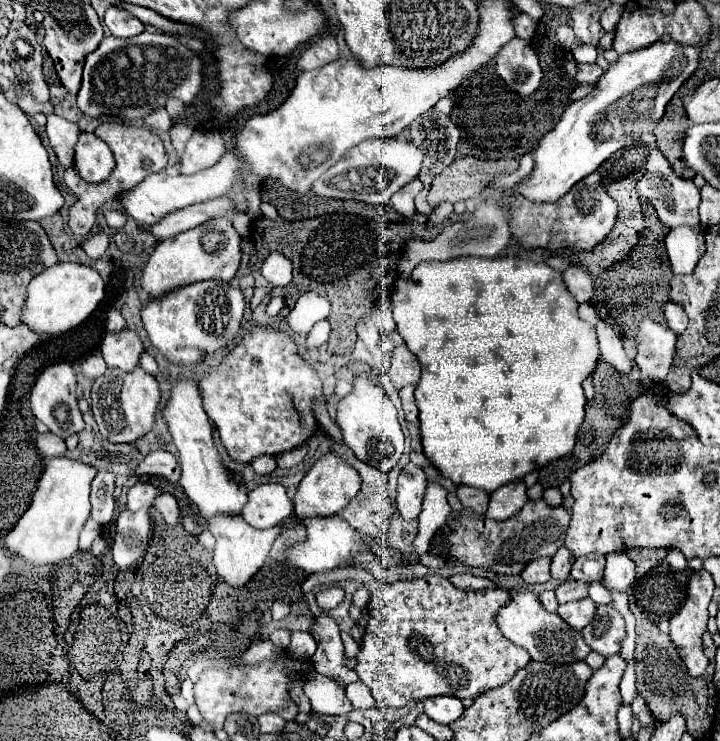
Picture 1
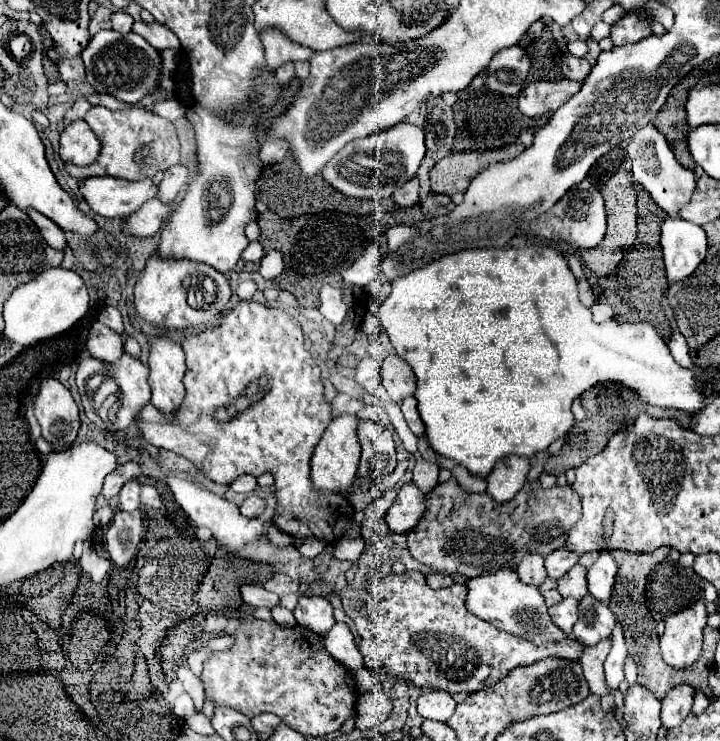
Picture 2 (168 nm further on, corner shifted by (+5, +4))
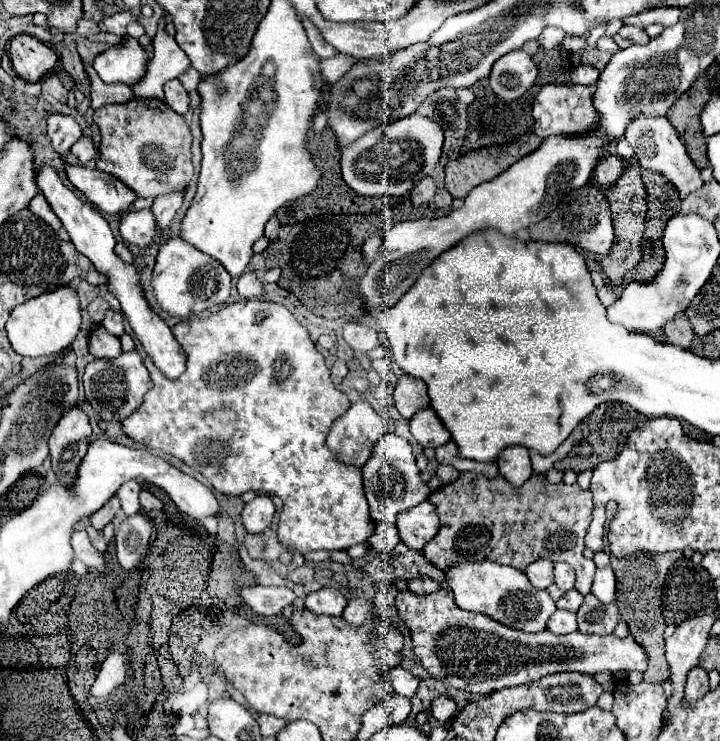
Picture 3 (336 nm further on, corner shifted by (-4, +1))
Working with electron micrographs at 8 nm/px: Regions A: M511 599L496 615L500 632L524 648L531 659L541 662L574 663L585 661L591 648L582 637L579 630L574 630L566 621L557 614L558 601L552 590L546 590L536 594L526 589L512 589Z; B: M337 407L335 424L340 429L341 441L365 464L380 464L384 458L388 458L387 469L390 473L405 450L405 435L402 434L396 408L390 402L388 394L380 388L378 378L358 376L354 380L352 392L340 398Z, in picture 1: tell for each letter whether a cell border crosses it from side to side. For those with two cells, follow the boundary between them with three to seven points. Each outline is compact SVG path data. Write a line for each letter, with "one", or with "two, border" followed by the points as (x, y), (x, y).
A: two, border (538, 594), (537, 598), (541, 606), (546, 611), (556, 613)
B: one

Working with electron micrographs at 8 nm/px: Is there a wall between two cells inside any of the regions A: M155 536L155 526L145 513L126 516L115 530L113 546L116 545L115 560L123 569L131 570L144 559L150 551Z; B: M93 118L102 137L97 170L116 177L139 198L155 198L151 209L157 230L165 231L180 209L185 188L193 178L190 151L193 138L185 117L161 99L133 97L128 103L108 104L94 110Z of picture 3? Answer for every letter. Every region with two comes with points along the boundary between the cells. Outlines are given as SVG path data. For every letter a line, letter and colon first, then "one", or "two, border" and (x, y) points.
A: one
B: two, border (184, 188), (169, 190), (155, 198)

